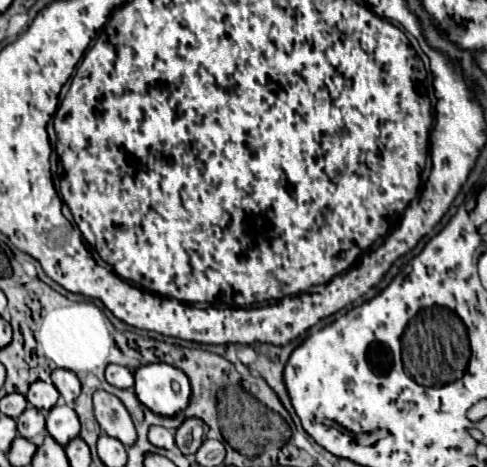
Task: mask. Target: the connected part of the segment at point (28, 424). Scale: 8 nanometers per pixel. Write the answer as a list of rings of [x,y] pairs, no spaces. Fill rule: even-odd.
[[[28,406],[16,420],[18,424],[18,436],[22,438],[34,438],[38,434],[44,434],[46,426],[44,426],[44,412],[40,412],[38,408]]]

